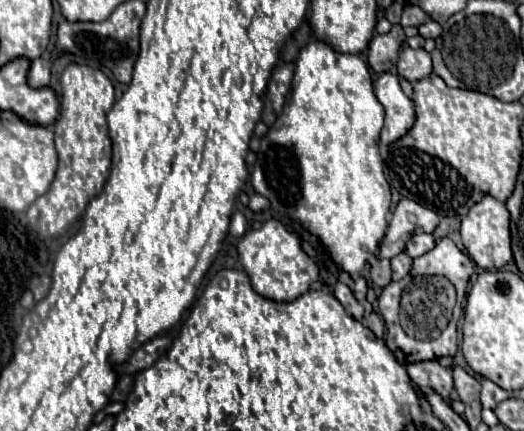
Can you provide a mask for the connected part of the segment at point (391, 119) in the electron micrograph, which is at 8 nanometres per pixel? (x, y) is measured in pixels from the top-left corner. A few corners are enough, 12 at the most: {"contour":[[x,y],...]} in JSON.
{"contour":[[392,73],[378,75],[374,93],[386,111],[379,144],[404,137],[414,103]]}

